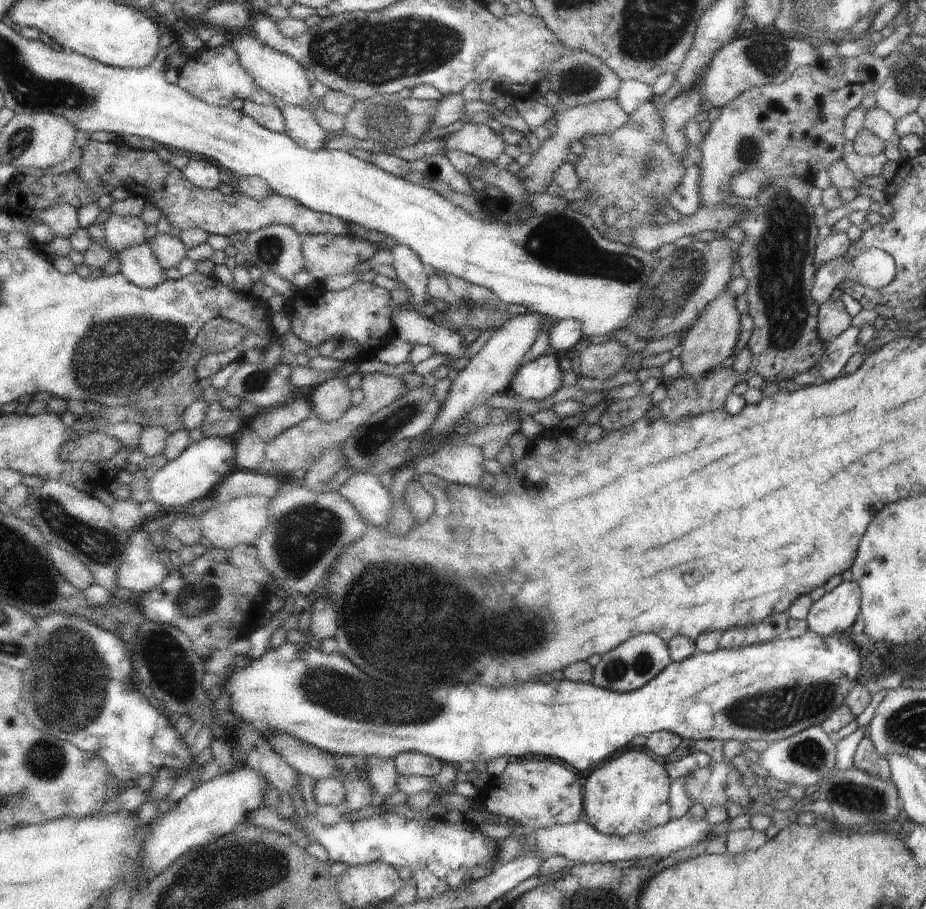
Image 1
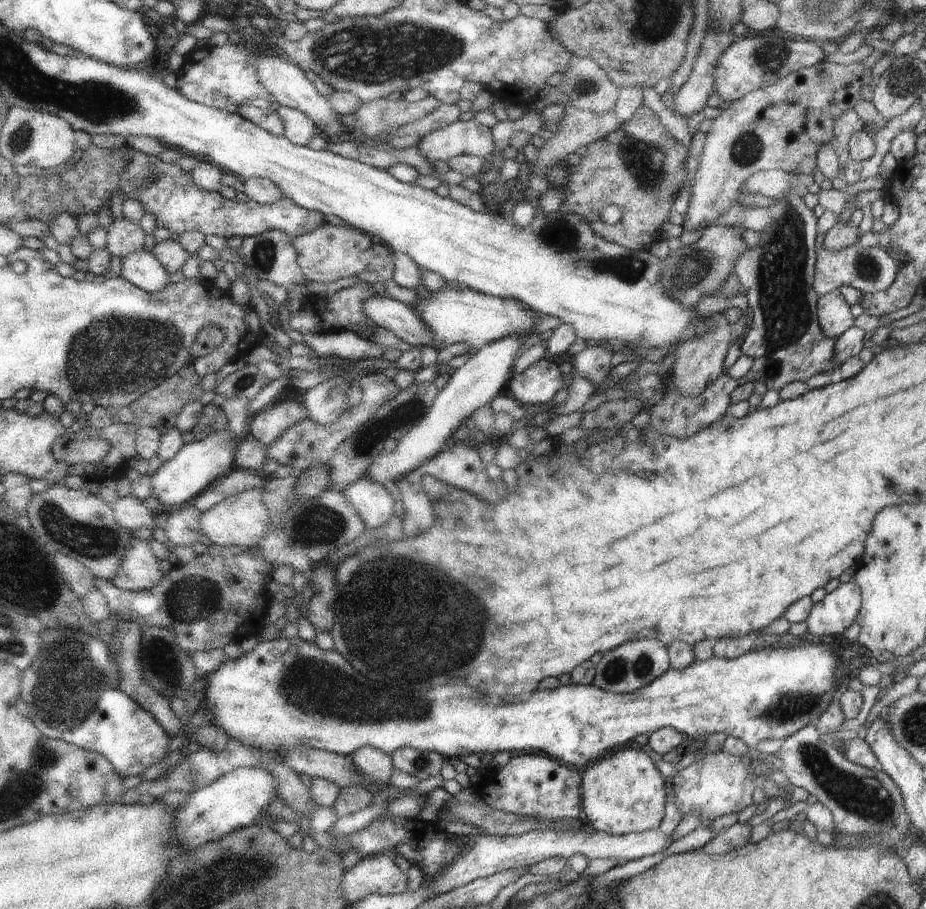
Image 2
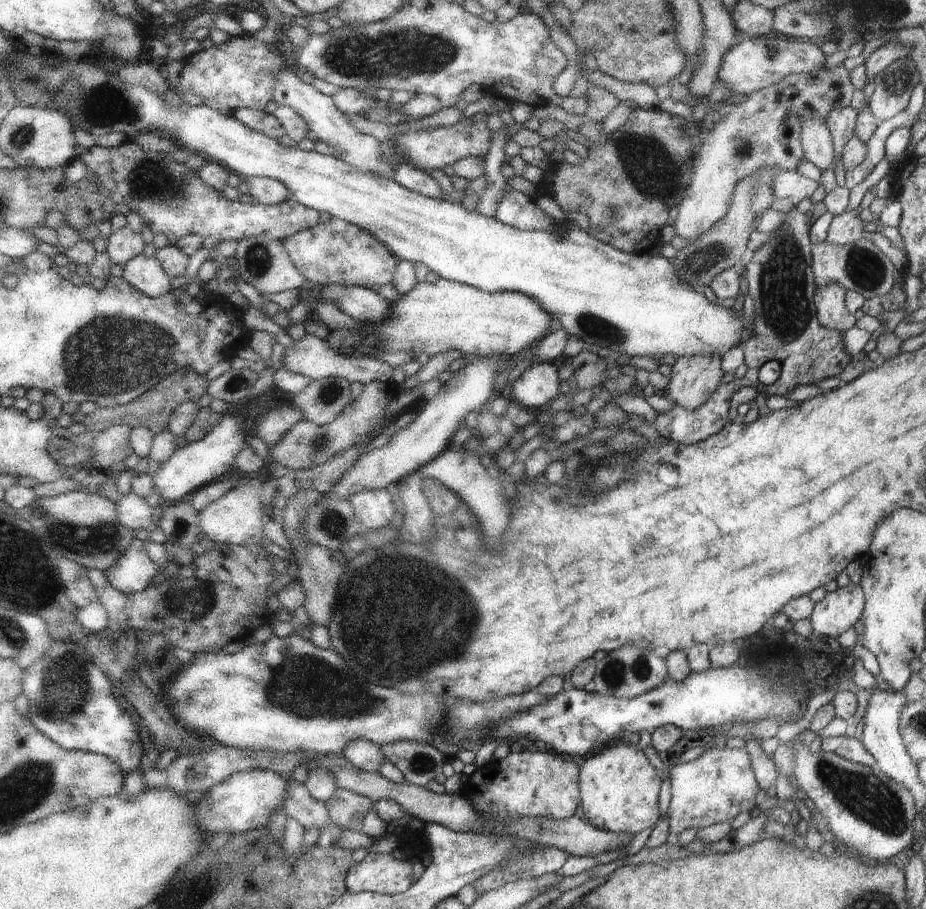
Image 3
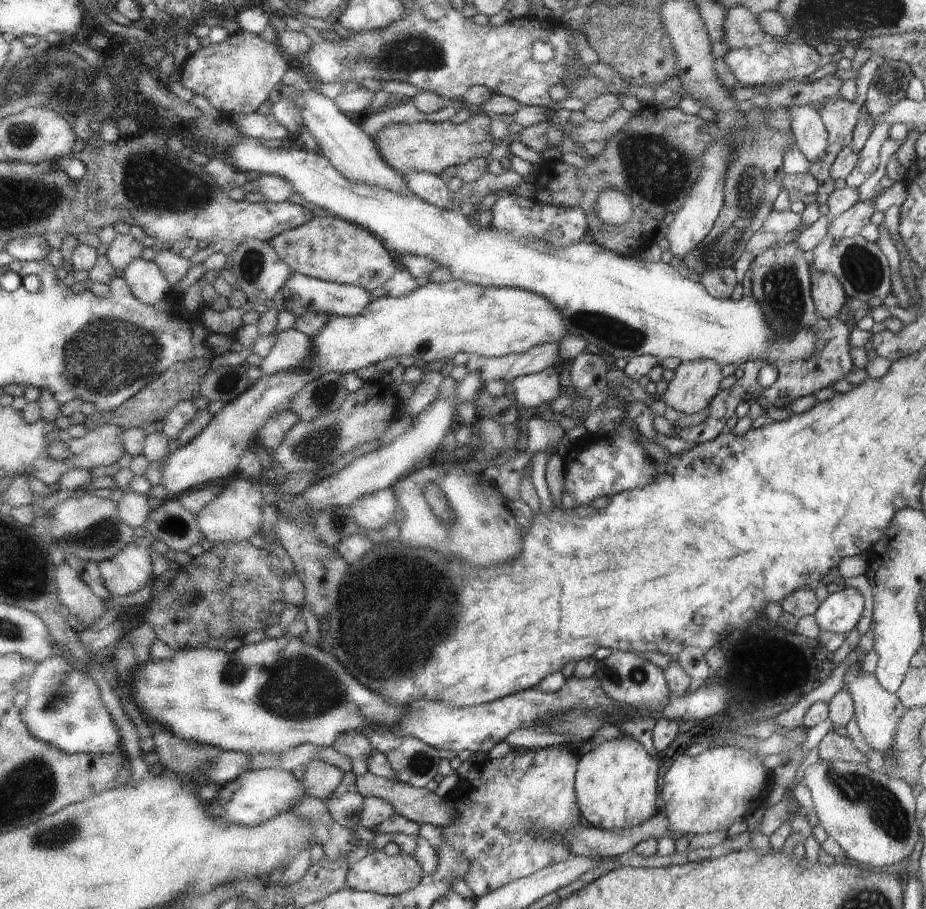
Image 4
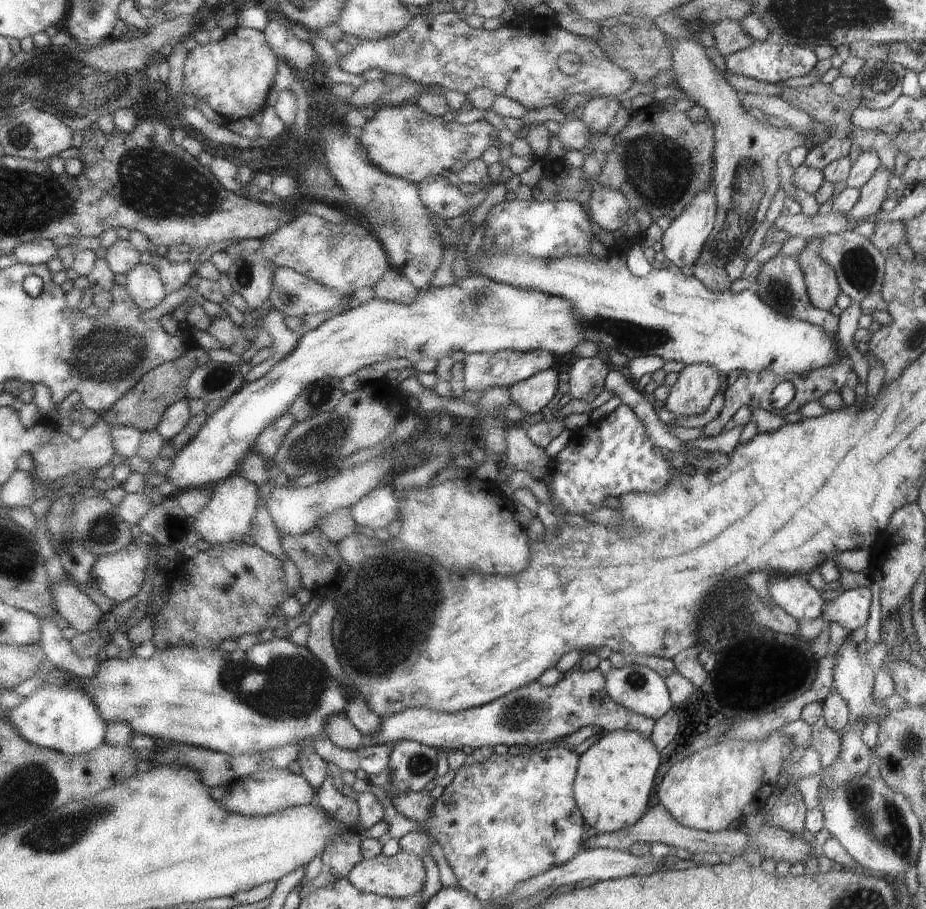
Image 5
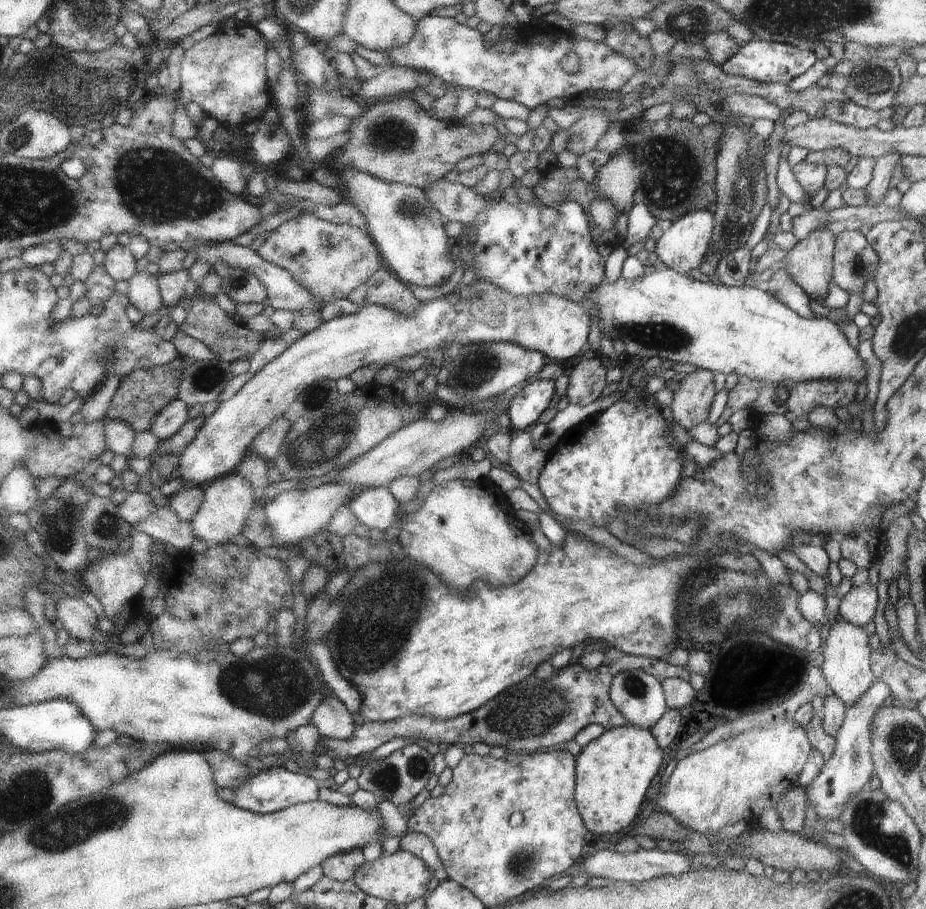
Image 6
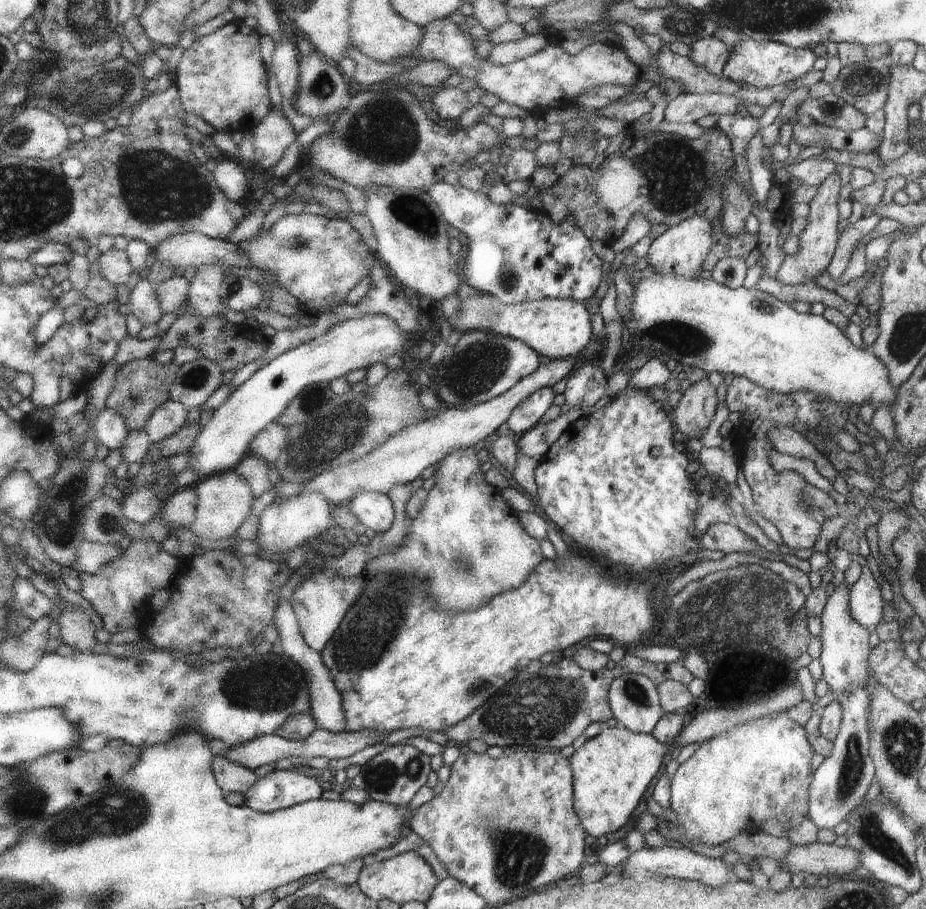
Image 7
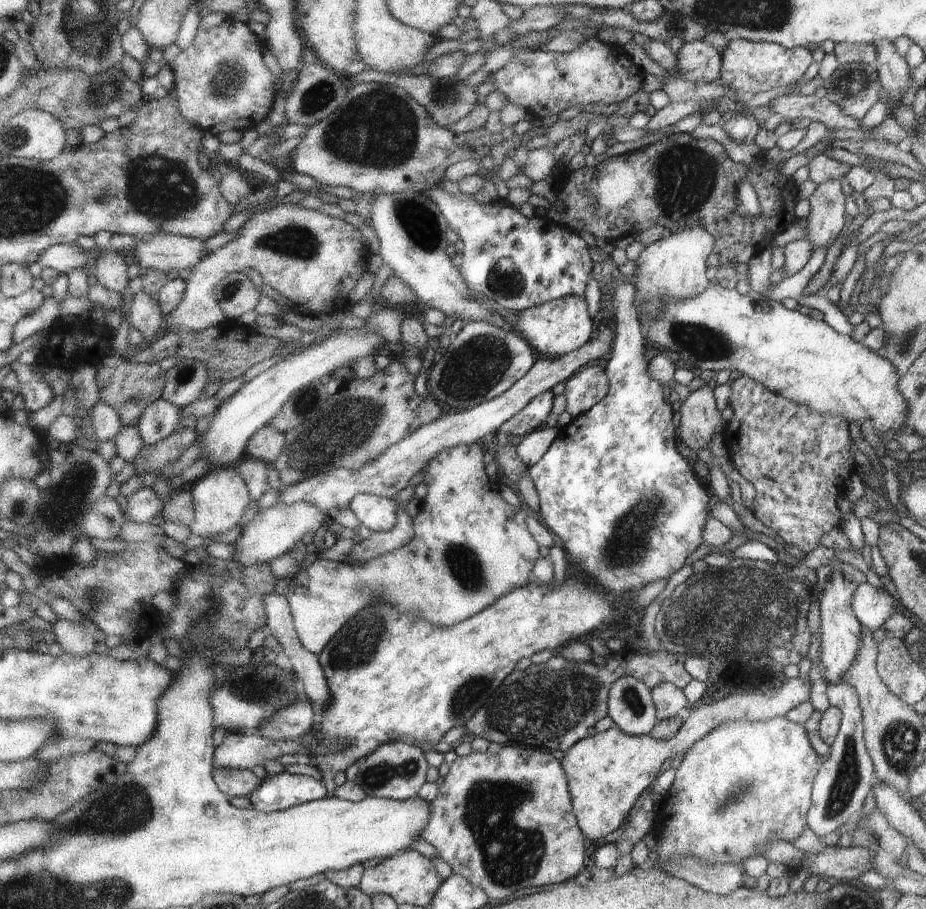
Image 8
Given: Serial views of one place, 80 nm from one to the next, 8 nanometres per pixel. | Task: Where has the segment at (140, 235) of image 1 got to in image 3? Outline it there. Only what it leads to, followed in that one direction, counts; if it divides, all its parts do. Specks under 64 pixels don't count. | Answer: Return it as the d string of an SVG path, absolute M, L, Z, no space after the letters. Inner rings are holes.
M130 226L123 228L113 228L112 234L107 238L106 252L114 264L126 264L135 256L142 255L144 250L144 240L140 234L132 232Z

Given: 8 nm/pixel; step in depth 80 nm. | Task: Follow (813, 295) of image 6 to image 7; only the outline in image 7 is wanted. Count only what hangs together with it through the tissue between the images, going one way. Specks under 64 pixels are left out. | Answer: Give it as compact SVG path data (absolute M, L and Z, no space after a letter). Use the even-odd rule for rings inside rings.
M838 173L830 174L828 179L818 187L818 194L809 203L808 224L806 230L800 234L800 250L794 256L786 255L775 280L784 285L801 285L817 282L817 278L828 270L837 246L841 232L842 219L838 211L838 198L841 188Z

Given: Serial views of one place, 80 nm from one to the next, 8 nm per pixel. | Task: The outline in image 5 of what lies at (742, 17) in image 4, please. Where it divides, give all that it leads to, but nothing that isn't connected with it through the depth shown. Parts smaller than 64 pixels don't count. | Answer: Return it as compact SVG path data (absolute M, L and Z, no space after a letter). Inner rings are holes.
M721 20L710 30L715 40L715 48L726 58L729 54L747 49L754 39L743 30L739 21Z

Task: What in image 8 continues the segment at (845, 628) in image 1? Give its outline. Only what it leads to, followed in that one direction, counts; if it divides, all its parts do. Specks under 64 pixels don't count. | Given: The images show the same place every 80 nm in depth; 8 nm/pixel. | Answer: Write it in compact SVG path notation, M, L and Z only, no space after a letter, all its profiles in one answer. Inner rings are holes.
M868 582L858 585L851 605L861 626L872 632L882 627L888 618L894 618L900 613L896 596Z

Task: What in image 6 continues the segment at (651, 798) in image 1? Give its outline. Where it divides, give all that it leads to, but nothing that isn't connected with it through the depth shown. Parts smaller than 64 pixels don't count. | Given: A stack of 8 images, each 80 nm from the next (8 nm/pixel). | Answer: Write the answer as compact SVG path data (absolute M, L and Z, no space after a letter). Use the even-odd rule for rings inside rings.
M620 726L606 730L576 756L576 808L594 834L616 834L634 822L650 780L662 766L662 750L650 729Z

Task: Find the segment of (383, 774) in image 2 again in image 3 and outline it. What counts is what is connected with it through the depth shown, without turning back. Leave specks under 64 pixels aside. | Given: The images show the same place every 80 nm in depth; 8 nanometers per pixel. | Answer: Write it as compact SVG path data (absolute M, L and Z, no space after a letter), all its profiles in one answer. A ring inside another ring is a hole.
M354 739L340 754L347 758L358 770L379 772L386 759L378 744L366 739Z

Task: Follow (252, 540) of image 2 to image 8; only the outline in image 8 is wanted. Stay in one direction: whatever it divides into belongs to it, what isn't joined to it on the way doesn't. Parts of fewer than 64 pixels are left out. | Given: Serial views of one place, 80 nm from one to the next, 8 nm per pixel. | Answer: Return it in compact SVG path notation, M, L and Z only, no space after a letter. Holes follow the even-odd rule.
M212 467L205 475L187 485L187 490L195 508L194 524L187 530L206 538L236 527L251 502L250 489L232 467Z

